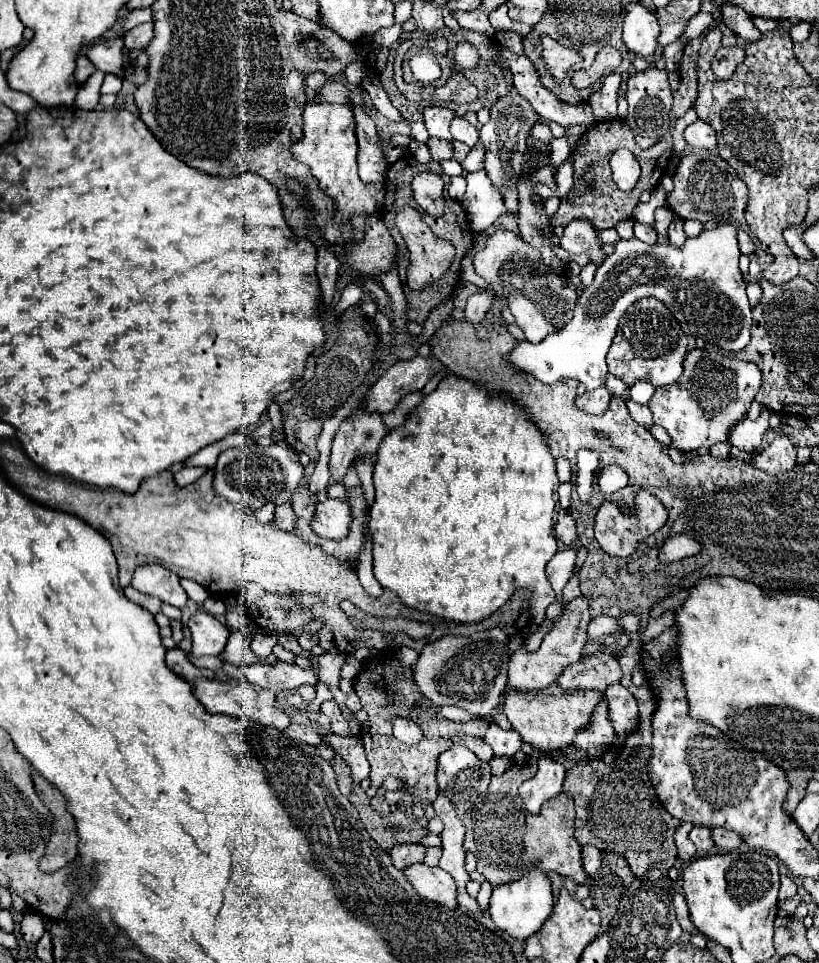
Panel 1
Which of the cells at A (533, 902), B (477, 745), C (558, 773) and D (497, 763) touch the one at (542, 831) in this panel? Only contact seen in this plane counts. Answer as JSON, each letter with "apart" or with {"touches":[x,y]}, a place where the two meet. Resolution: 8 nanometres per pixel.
{"A":{"touches":[521,877]},"B":"apart","C":{"touches":[523,799]},"D":{"touches":[503,772]}}

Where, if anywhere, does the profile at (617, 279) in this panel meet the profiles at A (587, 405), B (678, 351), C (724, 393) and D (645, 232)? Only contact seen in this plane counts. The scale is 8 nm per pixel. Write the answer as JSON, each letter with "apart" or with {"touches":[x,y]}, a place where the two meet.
{"A":{"touches":[596,388]},"B":{"touches":[630,306]},"C":{"touches":[719,349]},"D":{"touches":[646,242]}}

